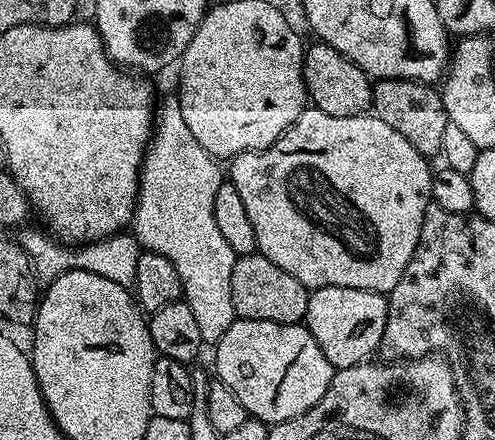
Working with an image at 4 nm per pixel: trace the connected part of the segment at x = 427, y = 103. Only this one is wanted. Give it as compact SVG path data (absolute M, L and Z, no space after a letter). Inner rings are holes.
M380 78L373 83L370 101L374 117L396 128L396 132L400 132L400 136L404 136L404 140L416 148L416 152L428 160L433 159L433 154L434 157L441 155L440 140L451 120L446 115L441 93L433 85L407 78Z

